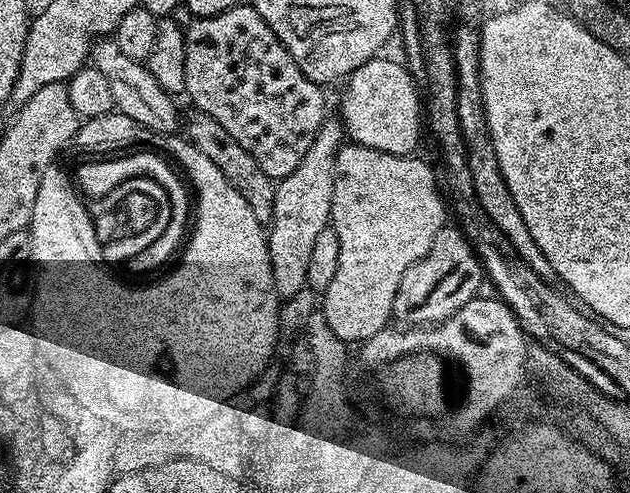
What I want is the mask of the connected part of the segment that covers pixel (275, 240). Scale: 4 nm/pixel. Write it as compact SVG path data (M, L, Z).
M324 118L321 129L317 129L317 137L313 137L313 145L309 145L309 153L301 157L301 165L297 165L289 177L276 182L273 217L266 236L269 261L273 265L273 281L280 300L287 301L307 287L305 273L309 269L309 252L321 229L325 229L331 221L335 158L344 143L342 122L338 118Z

